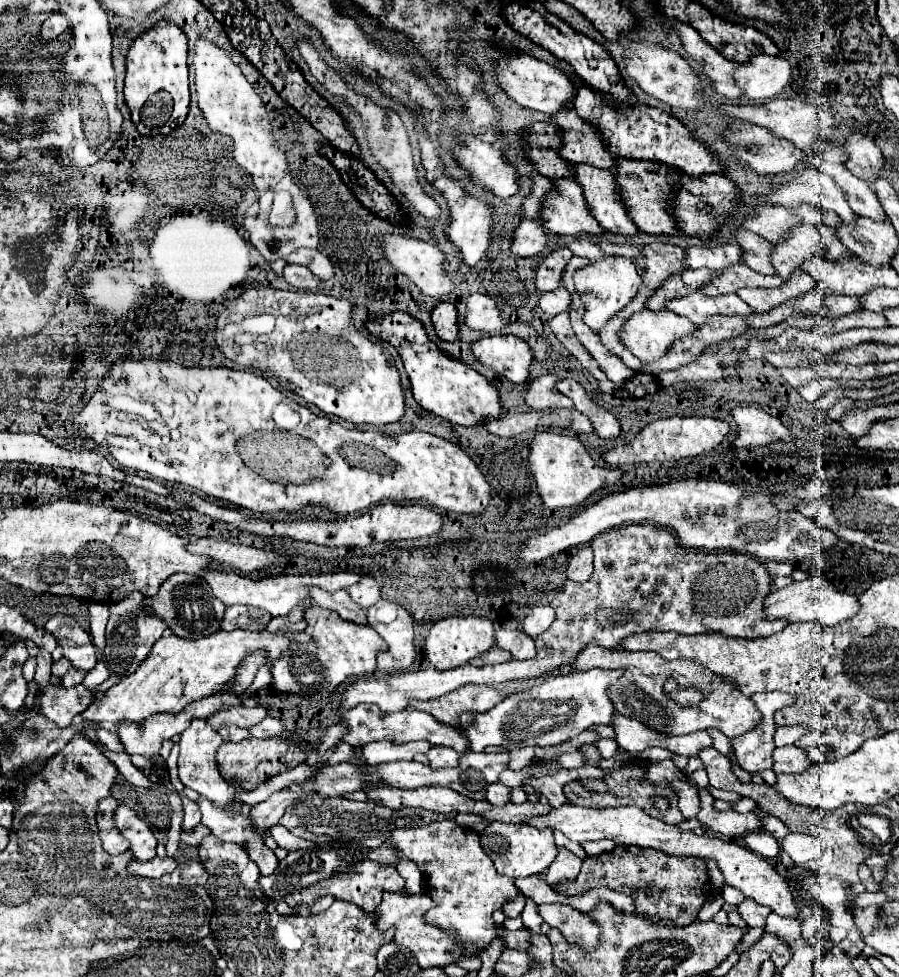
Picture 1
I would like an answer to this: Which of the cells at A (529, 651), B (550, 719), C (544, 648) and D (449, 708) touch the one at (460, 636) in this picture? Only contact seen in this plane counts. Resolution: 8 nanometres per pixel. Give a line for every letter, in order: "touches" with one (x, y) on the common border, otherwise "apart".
A: touches (494, 636)
B: apart
C: touches (450, 668)
D: apart

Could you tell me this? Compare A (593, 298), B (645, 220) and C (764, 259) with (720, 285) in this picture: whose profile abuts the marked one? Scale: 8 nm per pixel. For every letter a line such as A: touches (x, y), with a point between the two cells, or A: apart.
A: apart
B: apart
C: touches (757, 271)

